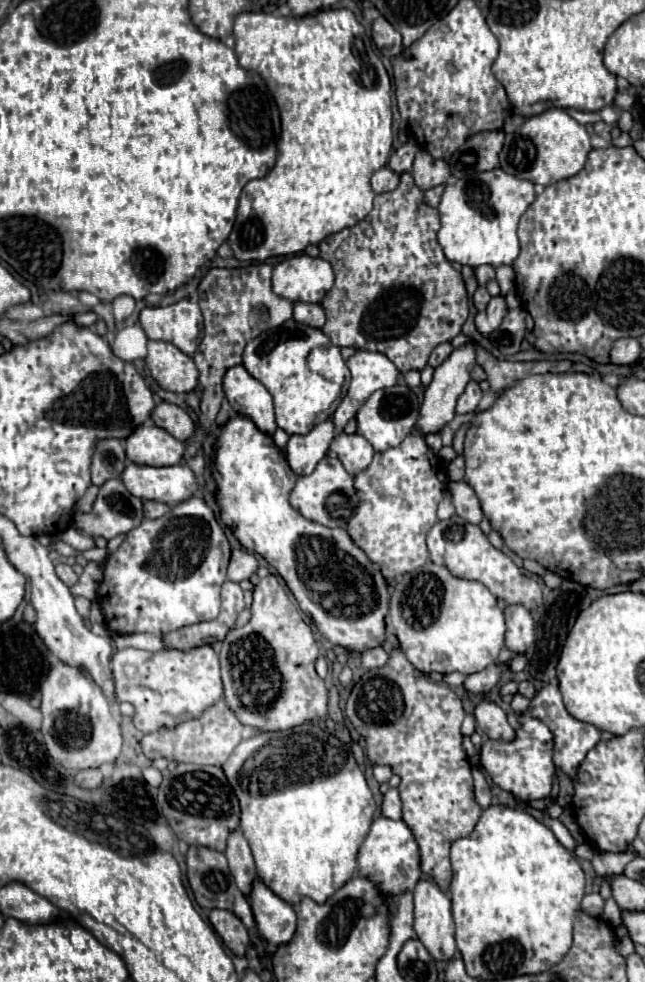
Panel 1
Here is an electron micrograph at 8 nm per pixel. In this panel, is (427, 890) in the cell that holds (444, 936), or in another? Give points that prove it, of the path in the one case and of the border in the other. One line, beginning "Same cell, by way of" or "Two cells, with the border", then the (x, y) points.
Same cell, by way of (443, 911)

